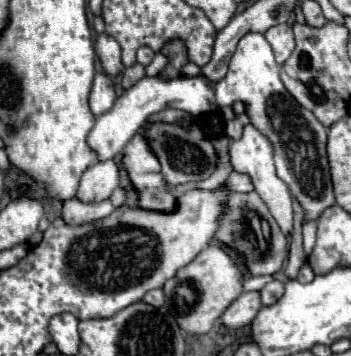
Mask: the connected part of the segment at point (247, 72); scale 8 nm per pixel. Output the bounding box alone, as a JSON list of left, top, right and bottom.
[216,33,334,219]

